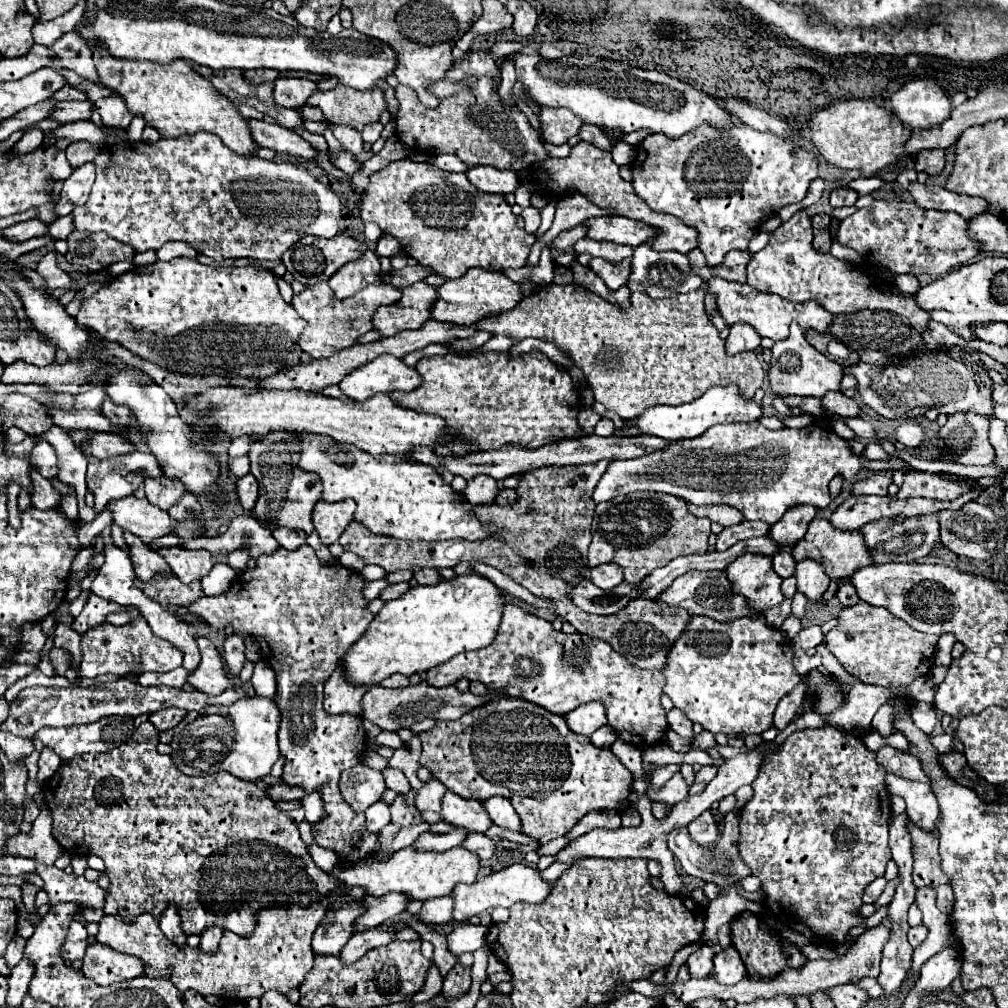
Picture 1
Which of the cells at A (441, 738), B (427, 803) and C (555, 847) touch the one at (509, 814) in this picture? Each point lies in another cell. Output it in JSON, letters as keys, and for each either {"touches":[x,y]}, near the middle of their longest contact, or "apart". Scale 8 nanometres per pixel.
{"A":{"touches":[511,804]},"B":"apart","C":"apart"}

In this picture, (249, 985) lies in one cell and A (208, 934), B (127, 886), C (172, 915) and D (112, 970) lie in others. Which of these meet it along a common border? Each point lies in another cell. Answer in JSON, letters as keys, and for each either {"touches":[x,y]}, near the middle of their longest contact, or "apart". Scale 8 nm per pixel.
{"A":{"touches":[216,948]},"B":{"touches":[266,907]},"C":{"touches":[167,937]},"D":{"touches":[124,953]}}

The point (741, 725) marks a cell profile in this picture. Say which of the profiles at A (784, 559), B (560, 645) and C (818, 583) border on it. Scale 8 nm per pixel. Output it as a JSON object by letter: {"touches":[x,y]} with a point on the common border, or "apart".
{"A":"apart","B":{"touches":[664,680]},"C":"apart"}

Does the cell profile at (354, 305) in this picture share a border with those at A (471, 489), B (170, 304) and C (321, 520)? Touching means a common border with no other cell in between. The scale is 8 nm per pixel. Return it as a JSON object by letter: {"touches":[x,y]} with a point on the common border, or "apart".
{"A":"apart","B":{"touches":[303,327]},"C":"apart"}

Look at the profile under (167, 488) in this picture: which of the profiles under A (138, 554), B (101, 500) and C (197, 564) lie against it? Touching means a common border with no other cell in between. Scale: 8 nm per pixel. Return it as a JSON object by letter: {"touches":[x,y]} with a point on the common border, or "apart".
{"A":"apart","B":{"touches":[150,476]},"C":"apart"}

